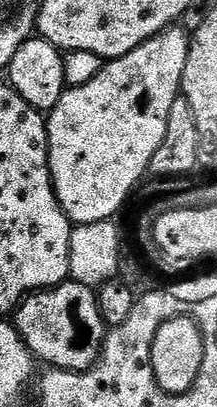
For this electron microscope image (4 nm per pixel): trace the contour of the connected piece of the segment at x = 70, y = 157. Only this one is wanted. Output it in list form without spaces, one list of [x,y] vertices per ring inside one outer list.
[[[183,26],[167,27],[138,49],[105,62],[94,81],[67,88],[58,105],[47,112],[52,187],[74,225],[116,217],[112,215],[123,209],[132,186],[149,174],[154,153],[166,137],[170,105],[181,98],[180,82],[189,42],[189,32]]]

